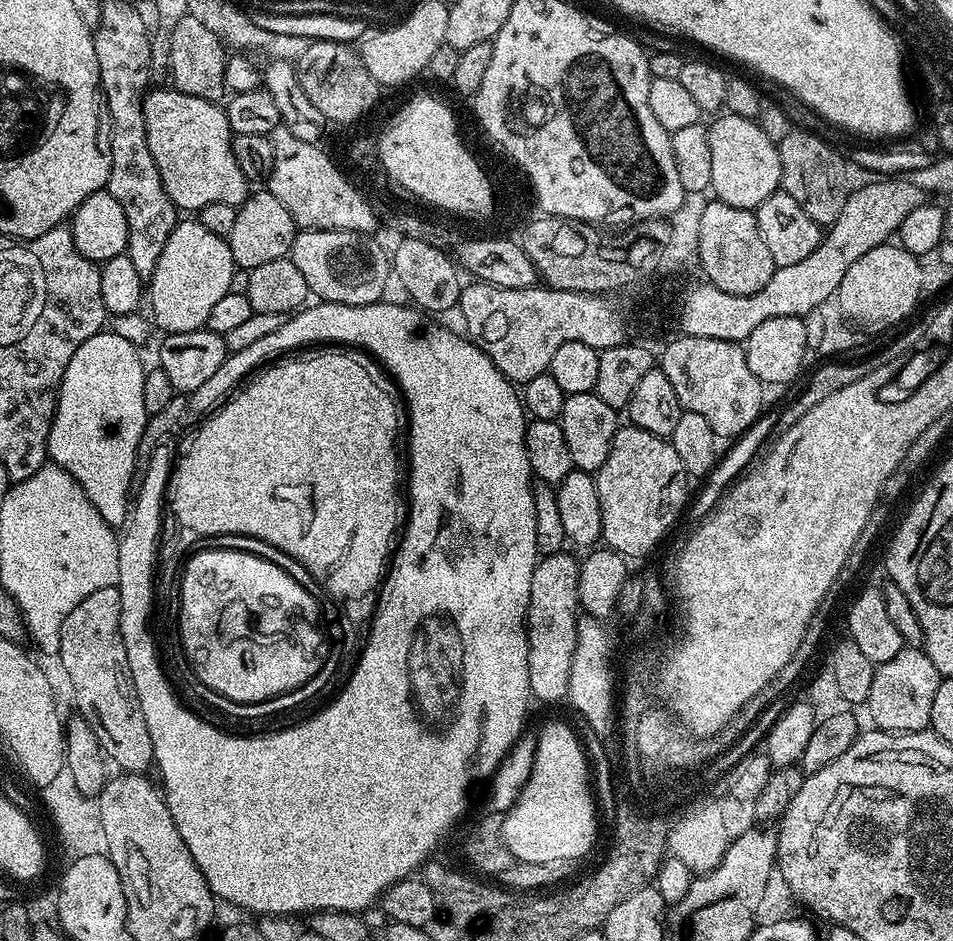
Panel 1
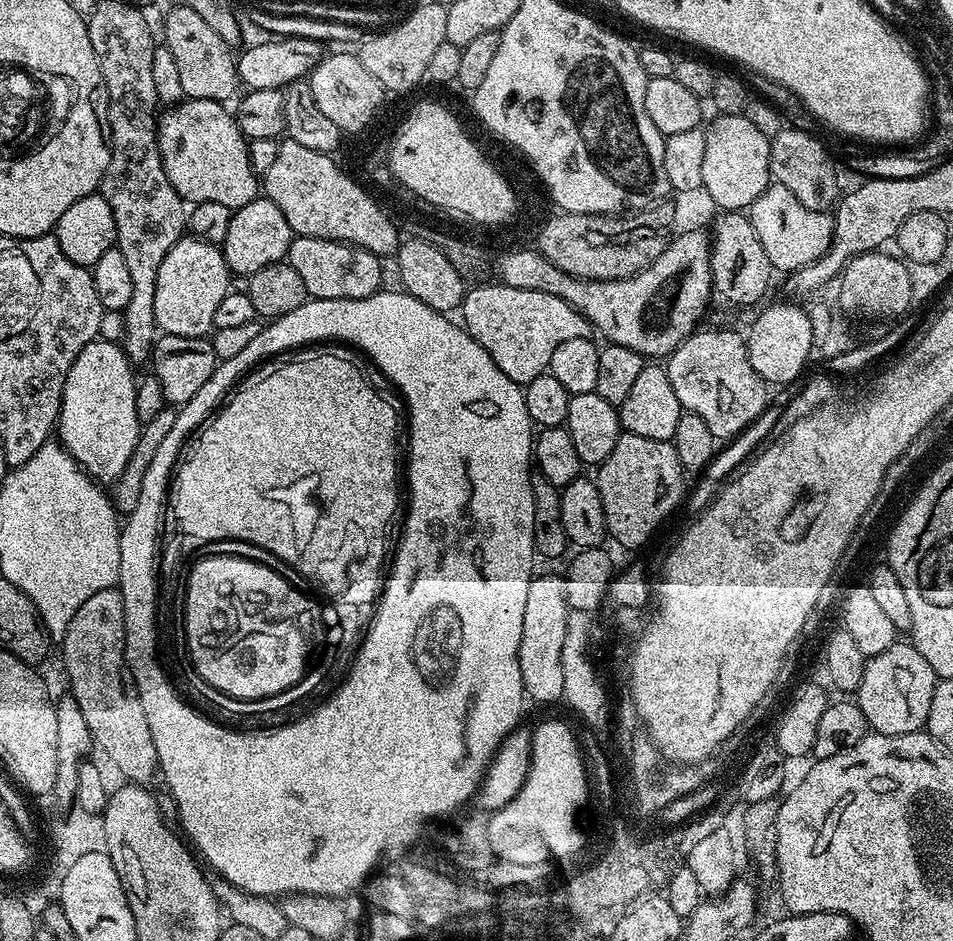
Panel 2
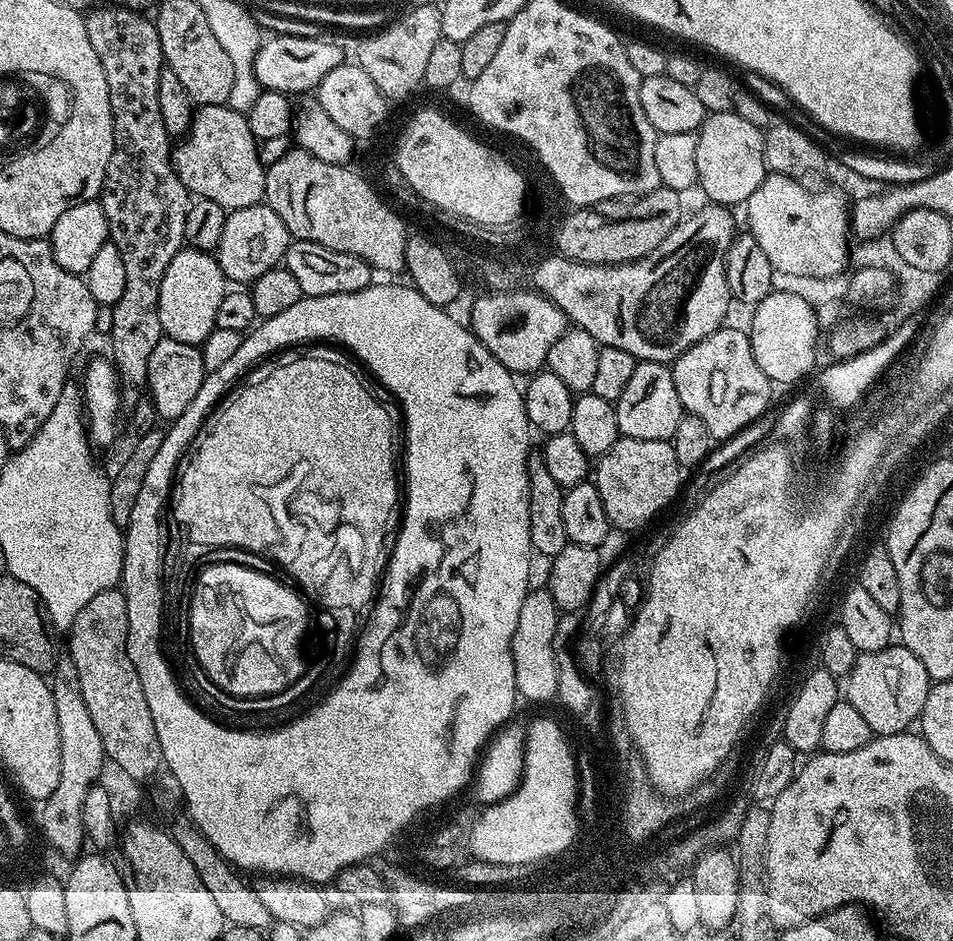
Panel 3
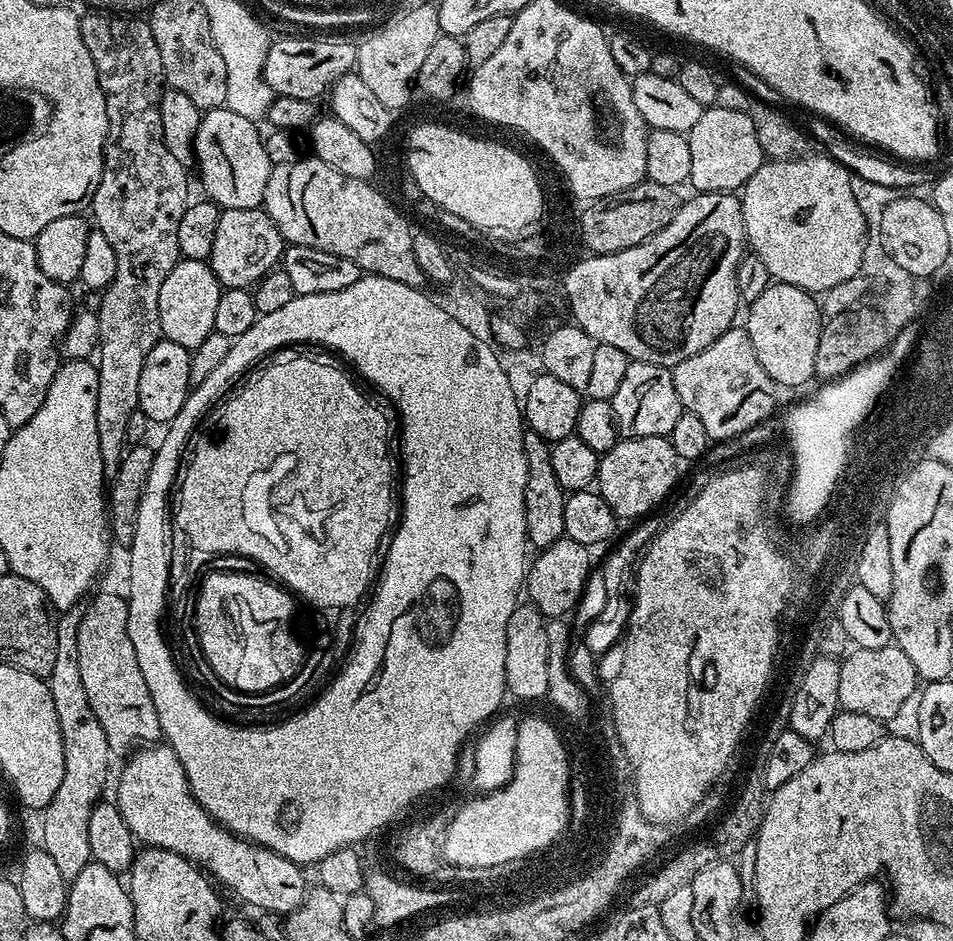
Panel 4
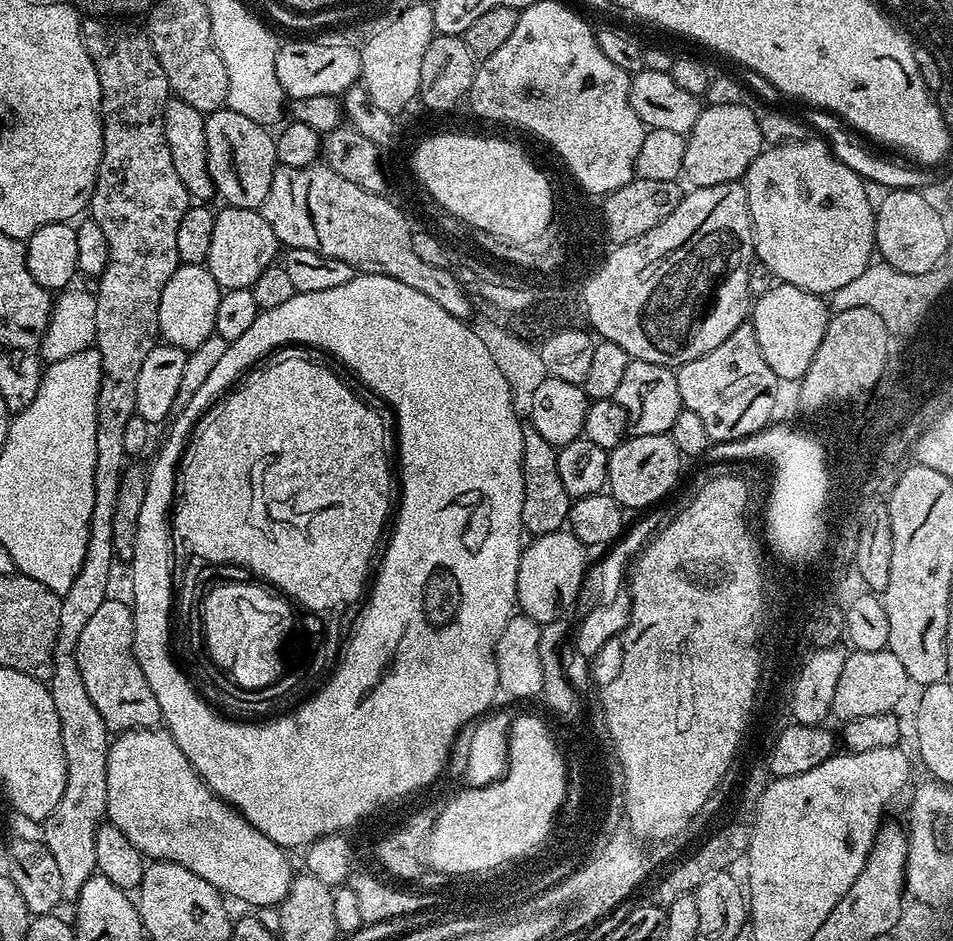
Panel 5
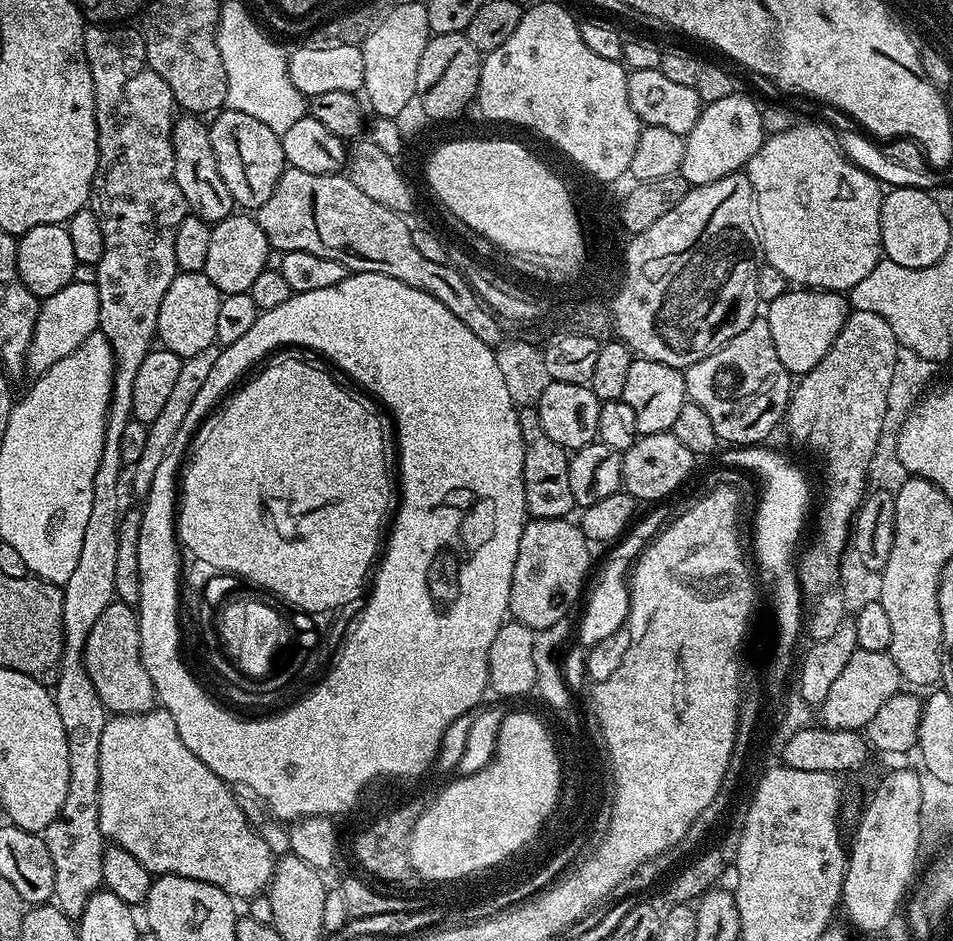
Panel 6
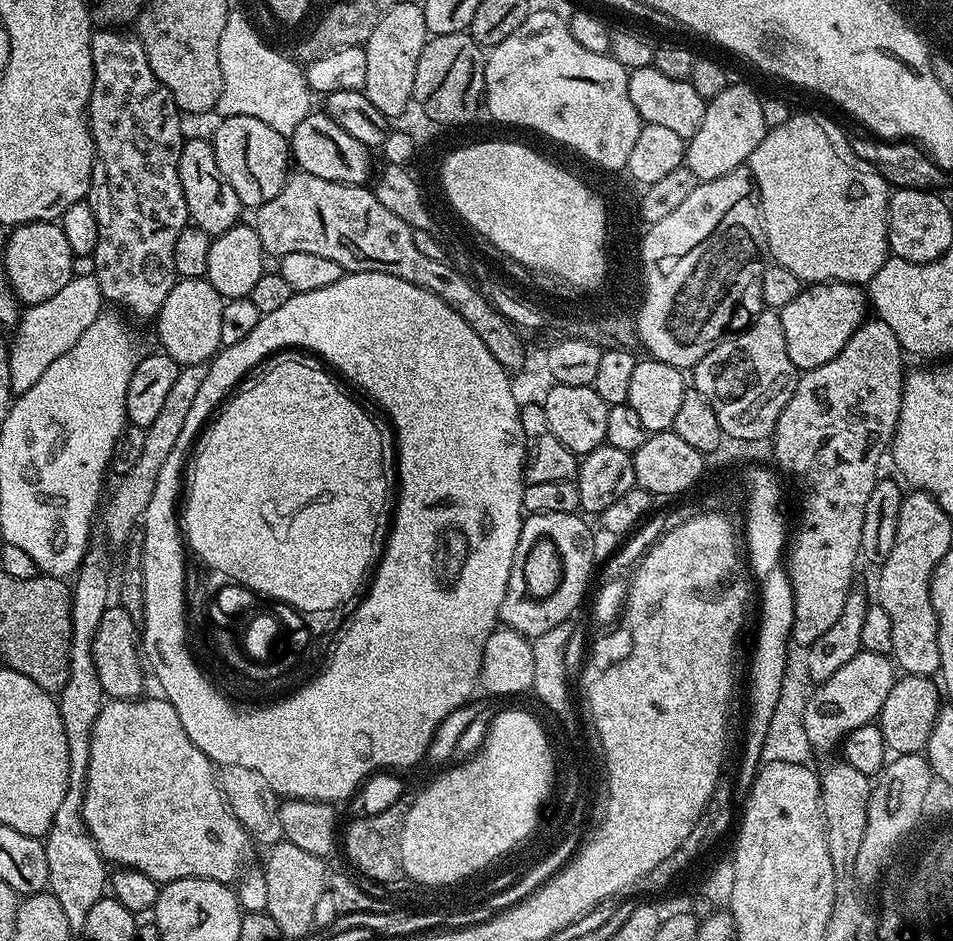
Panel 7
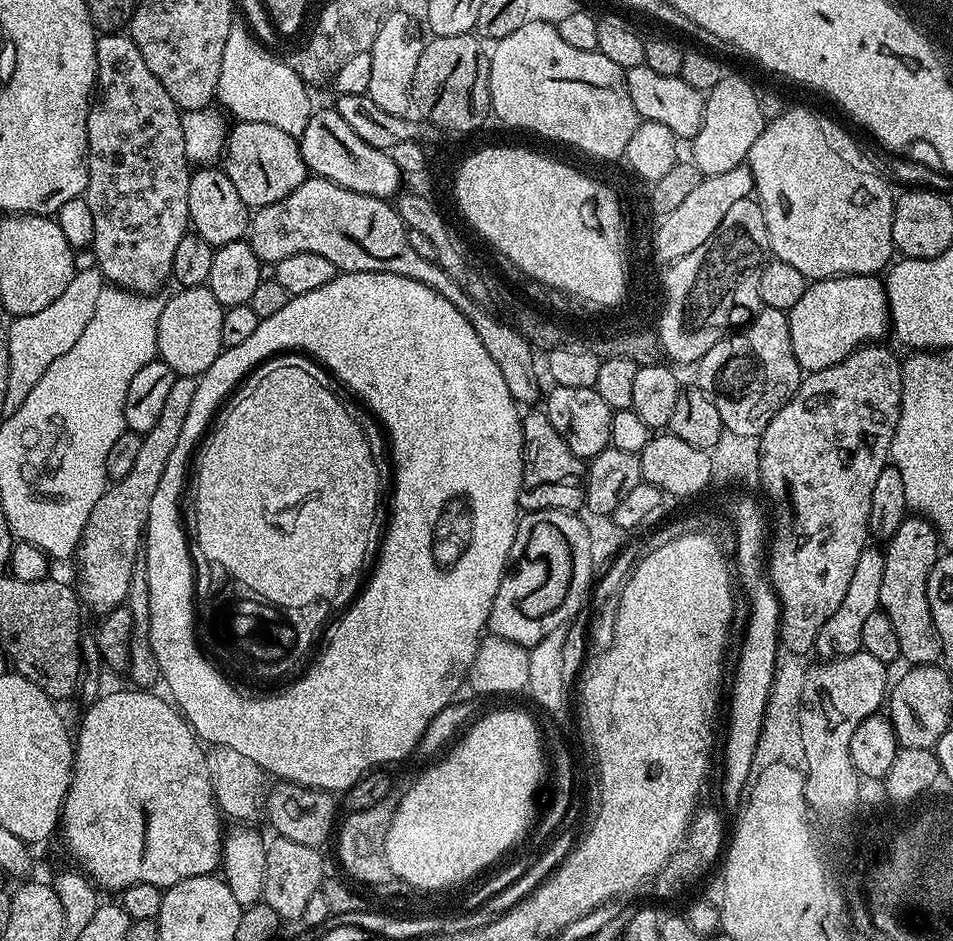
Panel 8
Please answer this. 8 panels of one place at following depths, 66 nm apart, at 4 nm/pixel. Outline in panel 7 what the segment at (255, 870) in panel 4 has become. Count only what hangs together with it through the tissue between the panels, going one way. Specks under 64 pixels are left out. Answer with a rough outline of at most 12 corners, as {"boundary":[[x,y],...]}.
{"boundary":[[163,698],[94,722],[84,821],[161,886],[245,871],[249,832]]}

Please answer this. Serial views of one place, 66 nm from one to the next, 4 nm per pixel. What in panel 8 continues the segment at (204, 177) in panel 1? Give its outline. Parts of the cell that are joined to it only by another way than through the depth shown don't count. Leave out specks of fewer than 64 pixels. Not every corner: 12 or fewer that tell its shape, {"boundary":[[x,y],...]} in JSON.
{"boundary":[[266,122],[227,129],[222,171],[249,210],[310,173],[297,137]]}

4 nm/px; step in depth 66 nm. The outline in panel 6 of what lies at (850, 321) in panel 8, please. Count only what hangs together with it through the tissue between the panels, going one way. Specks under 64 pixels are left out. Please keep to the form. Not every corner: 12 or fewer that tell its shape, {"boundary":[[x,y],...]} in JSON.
{"boundary":[[841,293],[767,301],[778,362],[796,378],[822,362],[850,311]]}

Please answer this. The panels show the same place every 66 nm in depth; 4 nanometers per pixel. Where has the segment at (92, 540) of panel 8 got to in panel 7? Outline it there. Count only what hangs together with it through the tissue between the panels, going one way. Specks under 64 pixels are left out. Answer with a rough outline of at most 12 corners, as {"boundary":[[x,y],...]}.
{"boundary":[[207,364],[183,365],[134,470],[102,508],[109,545],[133,539]]}

